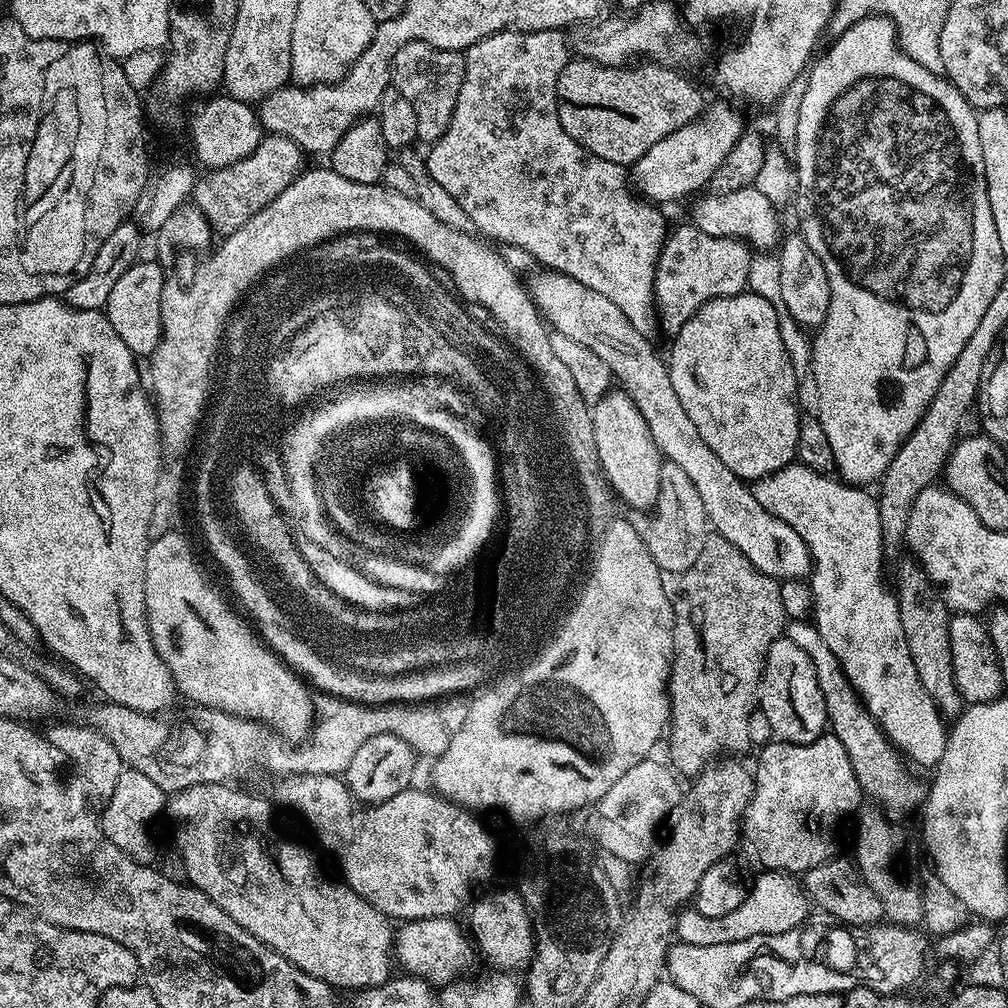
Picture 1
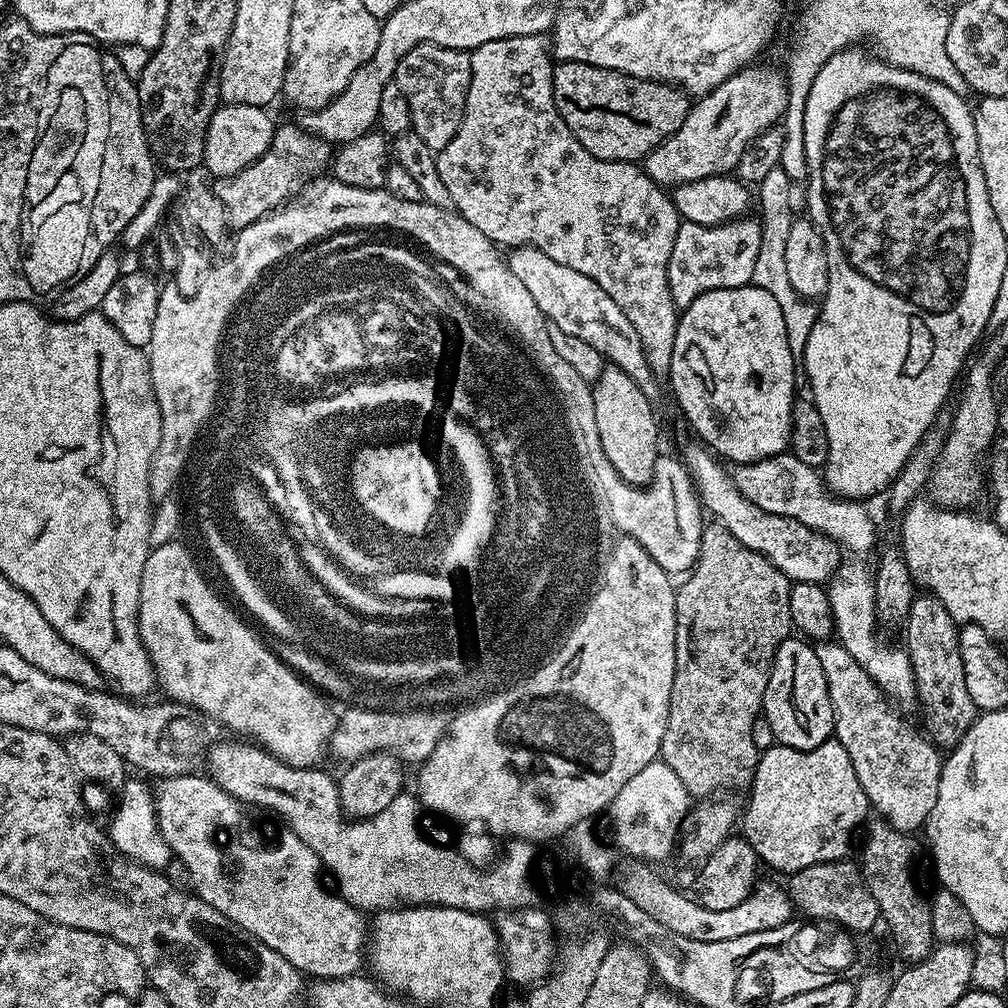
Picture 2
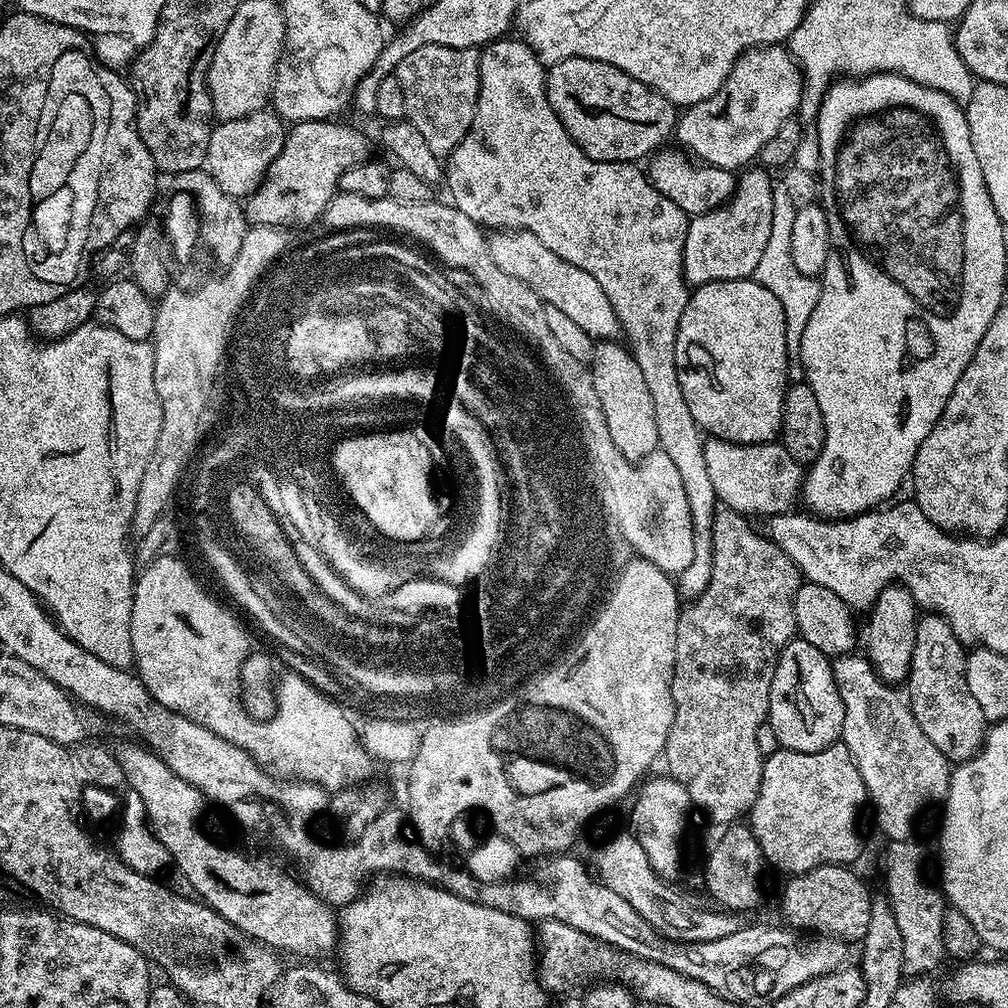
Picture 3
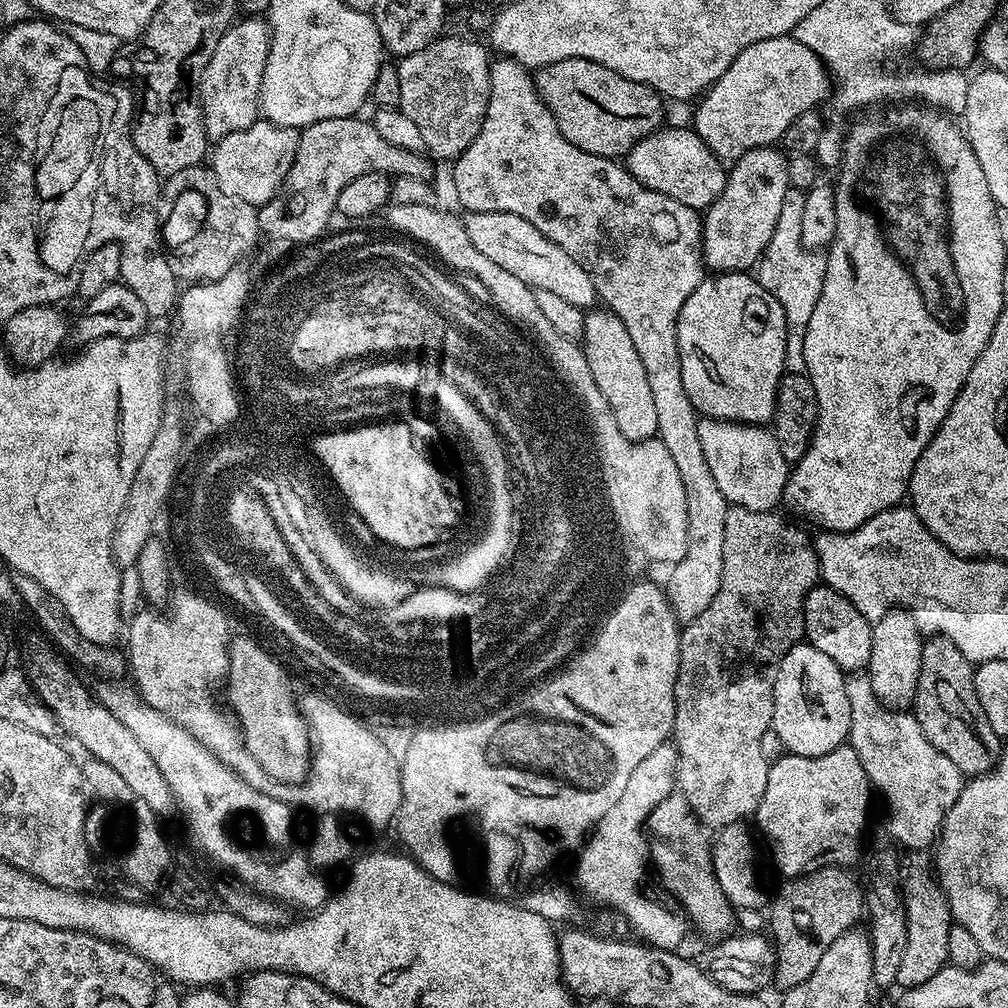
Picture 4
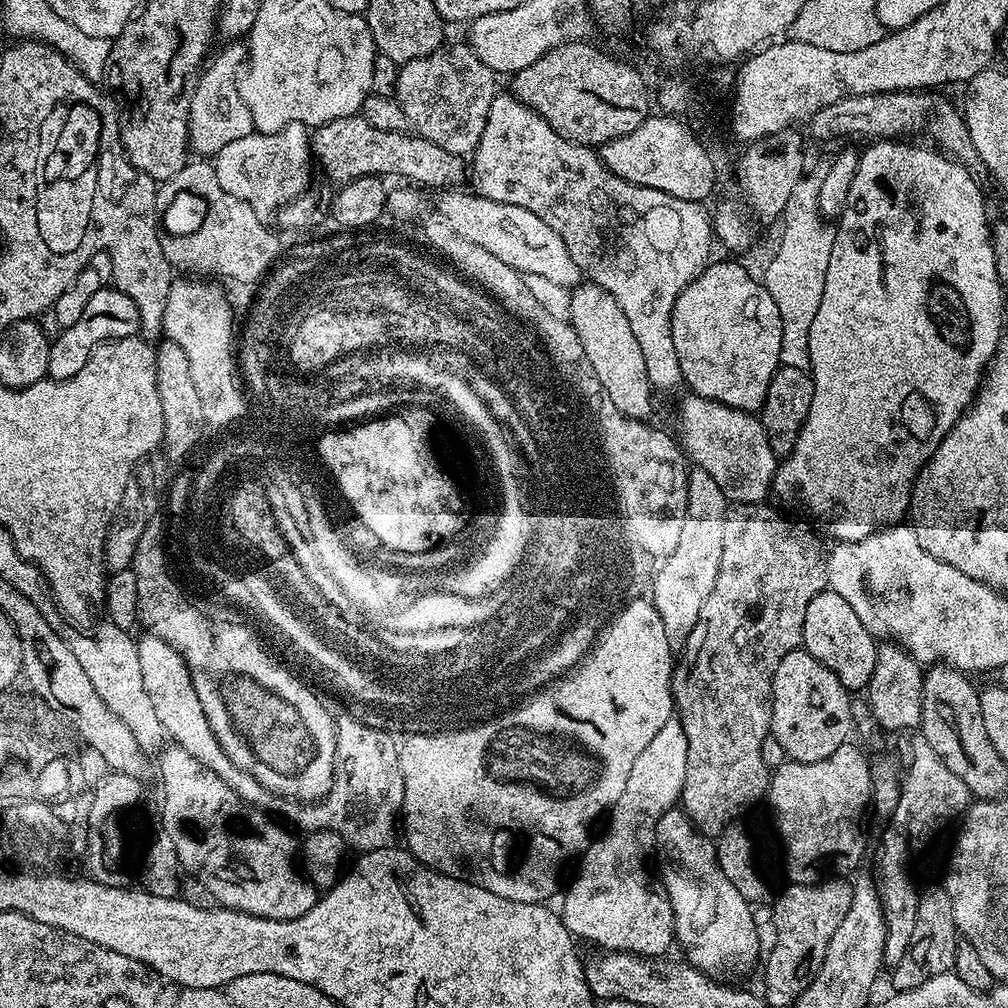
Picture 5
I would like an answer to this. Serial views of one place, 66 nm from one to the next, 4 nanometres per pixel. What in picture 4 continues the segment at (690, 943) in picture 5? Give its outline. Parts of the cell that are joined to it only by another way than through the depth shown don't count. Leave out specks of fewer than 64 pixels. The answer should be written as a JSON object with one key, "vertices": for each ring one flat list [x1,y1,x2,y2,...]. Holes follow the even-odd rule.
{"vertices":[[679,790,667,796,648,816,646,825,650,837,650,860,660,871,660,880,676,895,679,907,693,925,697,924,708,936,728,938,733,935,737,909,733,907,712,870,713,841,709,829,700,823,692,807]]}

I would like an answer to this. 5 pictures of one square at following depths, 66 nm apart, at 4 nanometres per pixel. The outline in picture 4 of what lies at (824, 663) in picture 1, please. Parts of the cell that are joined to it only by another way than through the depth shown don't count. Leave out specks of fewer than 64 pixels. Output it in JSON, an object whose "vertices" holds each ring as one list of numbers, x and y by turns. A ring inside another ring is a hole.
{"vertices":[[849,675,847,682,846,695,850,698,847,743,858,754,869,785,875,791,877,788,888,803,889,834,901,849,913,848,916,852,931,849,944,827,945,814,964,789,965,773,922,734,922,726,918,726,911,711,887,708,874,694,867,675]]}

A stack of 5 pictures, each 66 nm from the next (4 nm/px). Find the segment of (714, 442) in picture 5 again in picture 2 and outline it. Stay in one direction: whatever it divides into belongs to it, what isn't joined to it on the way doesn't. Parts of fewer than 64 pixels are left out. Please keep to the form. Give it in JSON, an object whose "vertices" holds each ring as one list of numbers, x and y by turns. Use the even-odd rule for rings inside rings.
{"vertices":[[791,451,780,456,771,456,753,464,738,464,731,469,732,481,740,493,754,506,770,514,794,518,810,530,830,536,845,553,868,552,876,540,876,524,865,505,859,500,845,500,836,495,817,469,806,466]]}

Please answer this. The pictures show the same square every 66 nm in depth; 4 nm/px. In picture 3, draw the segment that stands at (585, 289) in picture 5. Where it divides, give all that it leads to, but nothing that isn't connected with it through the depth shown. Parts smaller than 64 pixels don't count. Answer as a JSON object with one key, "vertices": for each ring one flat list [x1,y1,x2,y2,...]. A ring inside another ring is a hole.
{"vertices":[[600,342,596,344,596,354,590,361,590,371,598,402,602,402,602,422,614,438,621,457,639,462,658,448,658,425,654,422,654,398,646,390,642,379,642,369,631,351,620,342]]}

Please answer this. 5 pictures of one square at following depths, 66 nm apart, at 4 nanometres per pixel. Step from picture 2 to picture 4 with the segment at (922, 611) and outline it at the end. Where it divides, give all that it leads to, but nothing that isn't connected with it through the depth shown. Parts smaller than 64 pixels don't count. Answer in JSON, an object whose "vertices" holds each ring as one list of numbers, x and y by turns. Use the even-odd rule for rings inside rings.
{"vertices":[[929,635,922,650,922,670,918,674,918,690,914,715,918,726,922,726,922,734,934,742,954,766,967,769,972,755,980,759,980,768,987,770,996,762,1002,747,1001,737,990,730,990,722,986,722,986,714,982,710,982,702,978,702,978,694,974,690,972,673,974,665,945,636]]}

